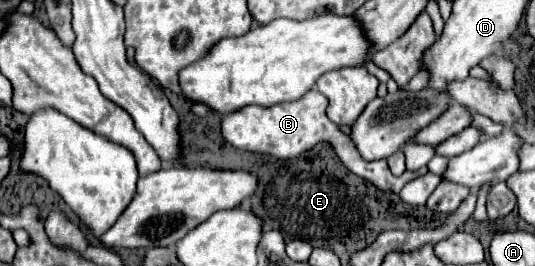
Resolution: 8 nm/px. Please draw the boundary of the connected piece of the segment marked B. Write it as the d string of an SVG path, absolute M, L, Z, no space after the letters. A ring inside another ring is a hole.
M318 90L308 92L308 96L294 100L294 102L284 102L284 104L276 104L276 106L244 106L236 112L224 114L222 116L222 136L226 142L230 142L234 148L240 150L250 150L250 152L262 152L262 154L272 154L274 158L296 158L302 152L314 148L320 142L328 142L338 158L342 160L342 164L350 170L356 172L356 176L364 176L366 180L372 180L376 186L390 190L390 192L400 192L402 186L420 175L428 172L427 167L423 167L416 172L404 172L402 176L394 176L386 164L386 160L376 160L376 162L368 162L360 156L360 152L356 150L354 142L336 126L328 120L326 116L326 106L328 106L328 98L324 98Z

